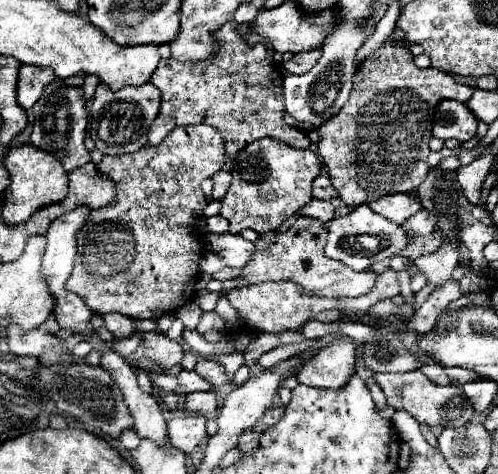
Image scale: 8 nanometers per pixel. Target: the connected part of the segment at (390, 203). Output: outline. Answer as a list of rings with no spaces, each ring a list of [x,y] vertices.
[[[392,194],[392,196],[384,196],[380,200],[374,200],[368,204],[374,212],[386,216],[388,220],[396,222],[396,224],[404,224],[406,218],[414,216],[422,204],[420,200],[414,200],[412,196],[408,194]]]

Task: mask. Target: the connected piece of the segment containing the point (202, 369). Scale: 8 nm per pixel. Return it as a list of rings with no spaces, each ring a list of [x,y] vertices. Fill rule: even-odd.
[[[198,360],[194,368],[206,382],[210,382],[214,388],[222,384],[230,384],[230,376],[226,374],[224,366],[216,360]]]

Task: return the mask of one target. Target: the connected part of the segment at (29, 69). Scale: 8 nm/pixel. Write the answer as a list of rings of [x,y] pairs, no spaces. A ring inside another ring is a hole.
[[[22,66],[18,74],[18,102],[24,110],[30,110],[42,96],[42,90],[54,80],[52,70],[38,66]]]

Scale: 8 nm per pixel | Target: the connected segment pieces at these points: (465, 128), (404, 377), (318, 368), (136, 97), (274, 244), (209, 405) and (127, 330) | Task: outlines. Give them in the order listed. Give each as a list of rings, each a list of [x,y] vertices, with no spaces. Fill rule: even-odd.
[[[440,102],[434,116],[434,128],[432,136],[448,140],[454,138],[458,142],[468,142],[476,136],[478,120],[474,120],[474,114],[460,102]]]
[[[406,372],[406,374],[372,374],[372,378],[382,388],[388,404],[394,410],[404,410],[412,414],[424,426],[462,426],[468,424],[474,416],[474,408],[462,394],[460,386],[438,386],[430,382],[422,372]]]
[[[336,338],[332,344],[320,348],[314,352],[310,362],[306,362],[296,378],[300,384],[312,386],[312,388],[332,388],[338,390],[346,386],[346,382],[352,378],[356,364],[356,344],[350,338]]]
[[[154,84],[126,86],[118,92],[110,92],[106,86],[96,88],[96,96],[90,102],[90,138],[102,154],[130,154],[146,146],[148,128],[160,110],[160,90]]]
[[[300,216],[286,232],[262,234],[256,240],[250,262],[242,268],[242,274],[238,276],[238,288],[260,284],[266,280],[274,280],[274,282],[290,280],[296,286],[302,286],[306,294],[318,294],[328,298],[346,298],[346,296],[354,298],[368,294],[376,284],[376,272],[372,270],[356,272],[338,260],[326,258],[324,254],[326,238],[328,238],[326,224],[310,216]]]
[[[208,390],[208,392],[192,392],[186,396],[186,408],[184,412],[194,412],[194,414],[202,414],[202,416],[210,416],[218,410],[218,398],[216,398],[216,390]]]
[[[104,314],[102,320],[104,320],[104,326],[106,326],[116,338],[126,338],[126,336],[130,336],[130,334],[136,334],[134,320],[128,318],[128,316],[122,316],[122,314]]]

